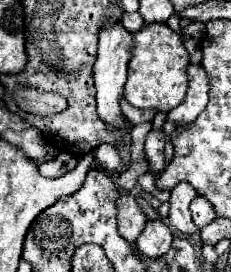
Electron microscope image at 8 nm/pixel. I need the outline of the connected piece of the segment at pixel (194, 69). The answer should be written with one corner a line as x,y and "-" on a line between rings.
190,65
186,71
188,71
186,99
184,99
184,103
180,103
180,107
174,107
168,113
168,121
190,123
204,111
204,107
208,103
208,77
206,77
206,71
202,69
202,65

